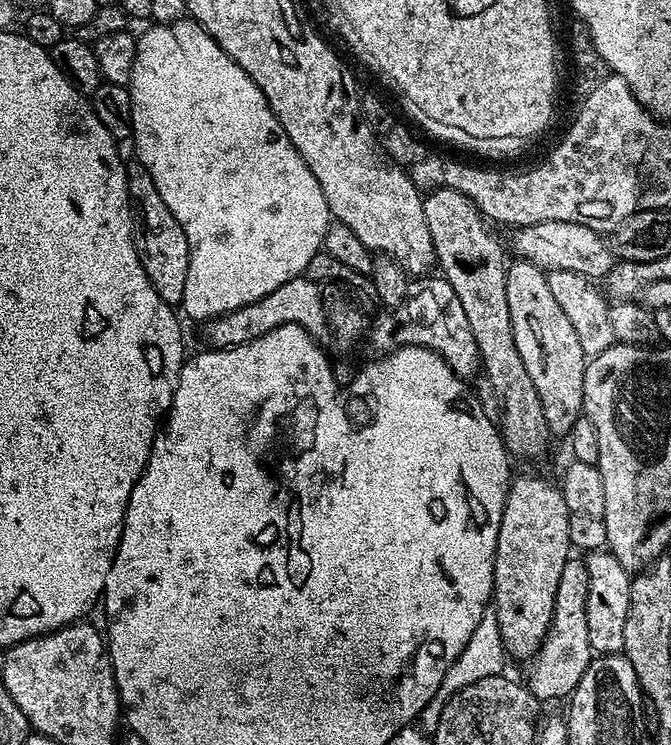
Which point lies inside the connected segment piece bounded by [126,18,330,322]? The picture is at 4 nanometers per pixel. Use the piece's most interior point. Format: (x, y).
(253, 215)

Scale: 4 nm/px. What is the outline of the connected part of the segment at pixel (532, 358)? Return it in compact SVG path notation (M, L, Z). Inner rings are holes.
M523 258L513 261L507 265L506 306L510 306L510 322L514 326L514 346L518 346L518 355L534 381L534 390L542 398L542 414L546 414L549 433L564 438L584 411L586 357L570 318L566 318L550 291L545 269Z

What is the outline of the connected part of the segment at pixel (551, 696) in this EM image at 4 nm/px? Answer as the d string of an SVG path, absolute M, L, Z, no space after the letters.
M568 559L566 566L562 566L562 578L558 578L558 594L554 598L548 633L527 665L526 685L541 702L556 700L559 696L571 697L578 682L582 682L582 674L586 674L586 666L590 666L594 653L590 646L590 633L586 631L586 594L589 590L590 574L583 559Z

